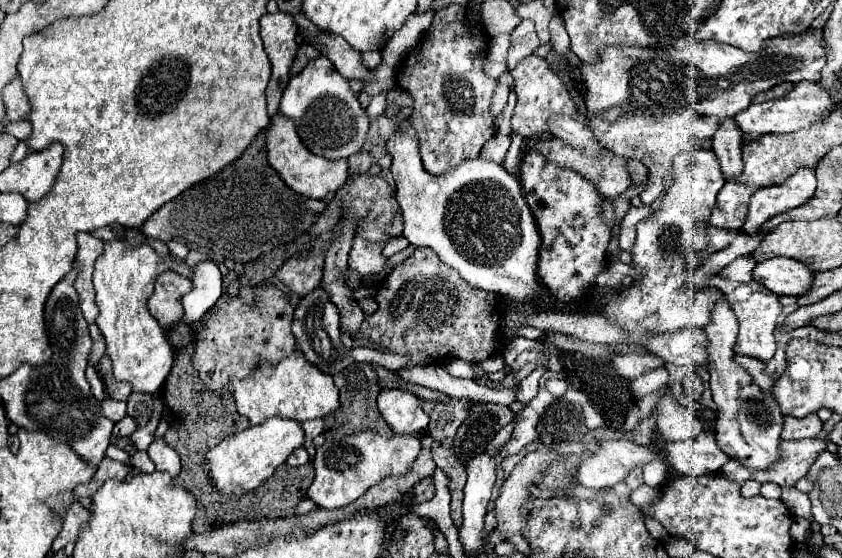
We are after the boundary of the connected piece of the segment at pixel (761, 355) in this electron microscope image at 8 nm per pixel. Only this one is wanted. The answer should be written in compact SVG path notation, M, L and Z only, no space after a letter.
M715 276L711 280L711 284L715 284L719 290L723 290L723 294L727 294L733 312L737 314L739 320L739 334L737 334L737 342L735 342L735 354L747 354L759 360L771 360L775 354L775 320L781 314L783 306L779 302L779 296L775 292L769 292L767 288L761 288L761 284L757 282L735 284L733 280L723 280L719 276Z

